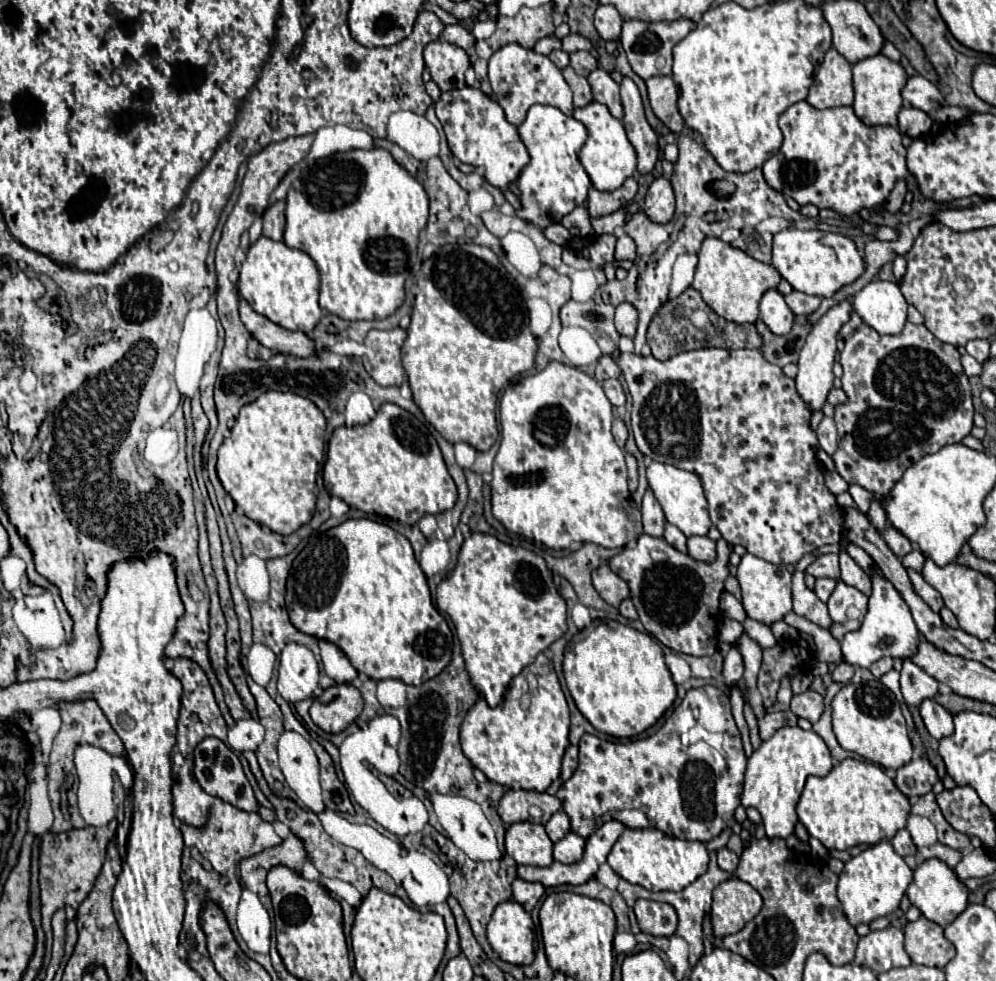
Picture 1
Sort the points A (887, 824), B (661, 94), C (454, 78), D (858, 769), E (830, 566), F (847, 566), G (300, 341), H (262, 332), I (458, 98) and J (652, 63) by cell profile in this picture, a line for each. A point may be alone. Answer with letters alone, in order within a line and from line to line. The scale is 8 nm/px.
A D
B
C
E
F
G H
I
J

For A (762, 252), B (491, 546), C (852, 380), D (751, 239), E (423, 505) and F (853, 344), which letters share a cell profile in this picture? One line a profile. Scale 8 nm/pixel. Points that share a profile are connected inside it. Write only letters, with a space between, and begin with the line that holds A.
A D
B
C F
E

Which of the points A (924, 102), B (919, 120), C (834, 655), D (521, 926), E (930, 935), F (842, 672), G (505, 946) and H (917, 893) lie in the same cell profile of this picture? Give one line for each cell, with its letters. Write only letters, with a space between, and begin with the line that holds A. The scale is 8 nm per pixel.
A
B
C
D G
E
F
H

